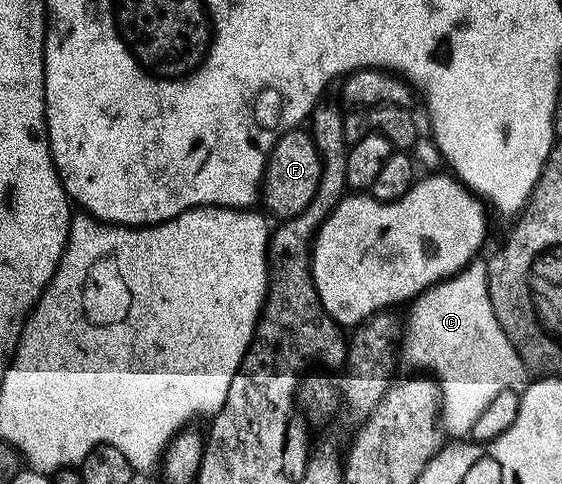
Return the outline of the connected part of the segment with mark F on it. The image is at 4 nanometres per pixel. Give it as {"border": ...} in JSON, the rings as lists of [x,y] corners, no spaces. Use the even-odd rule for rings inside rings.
{"border":[[[300,127],[290,129],[283,137],[279,137],[264,167],[262,205],[264,201],[263,208],[276,219],[296,217],[308,206],[310,199],[314,199],[314,191],[318,191],[320,156],[312,142],[311,132],[304,130],[303,133],[302,130]]]}

